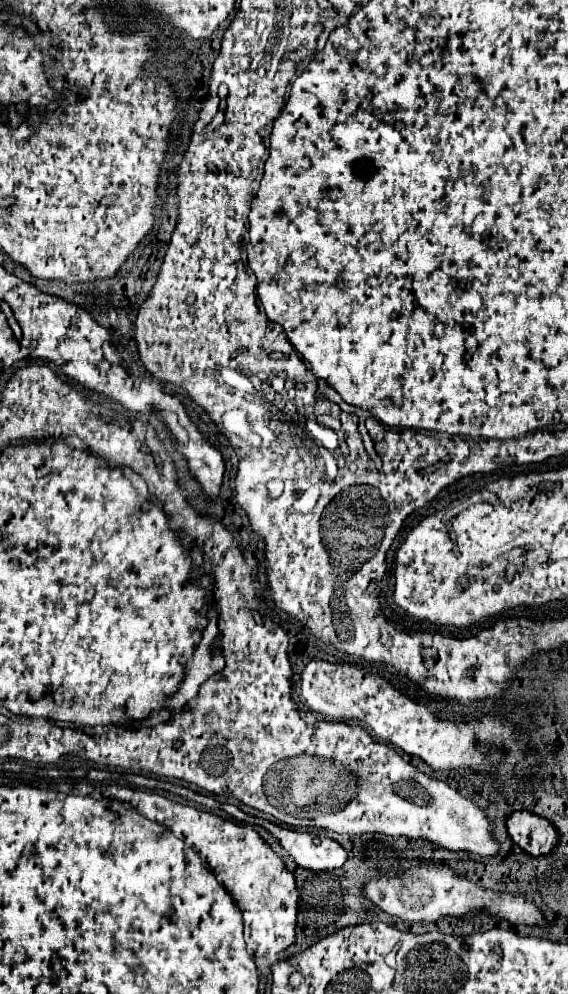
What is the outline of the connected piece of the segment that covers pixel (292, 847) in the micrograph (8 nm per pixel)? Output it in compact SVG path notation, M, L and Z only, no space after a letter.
M224 805L224 811L236 821L245 824L259 825L272 831L274 837L280 839L284 849L294 857L300 867L314 871L332 871L346 863L346 851L340 843L330 837L312 831L292 831L284 829L276 823L248 815L236 805Z

